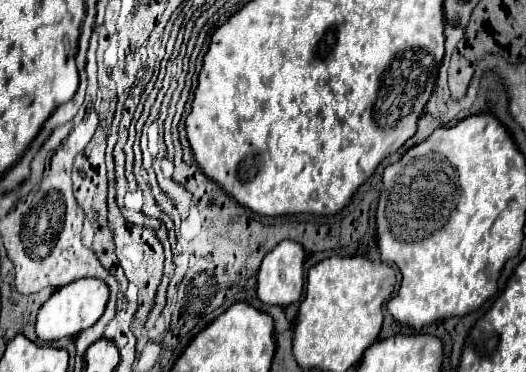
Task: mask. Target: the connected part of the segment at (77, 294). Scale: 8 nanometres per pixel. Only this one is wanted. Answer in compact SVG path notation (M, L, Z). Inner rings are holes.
M86 278L76 280L72 284L66 284L40 306L34 330L40 340L58 340L58 338L74 338L78 332L90 328L104 312L108 302L108 286L98 278Z

